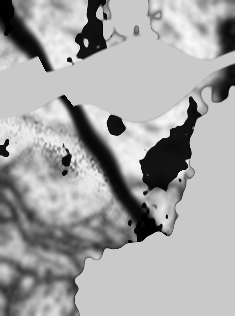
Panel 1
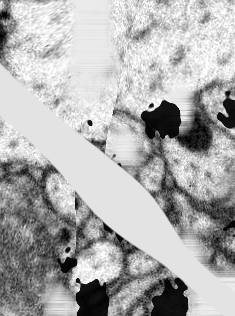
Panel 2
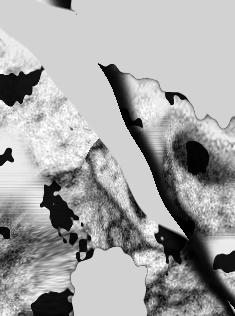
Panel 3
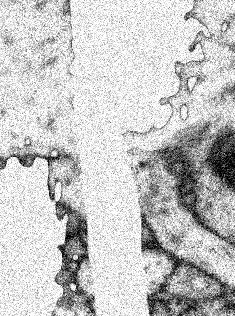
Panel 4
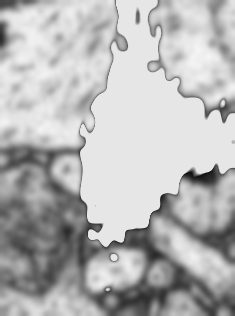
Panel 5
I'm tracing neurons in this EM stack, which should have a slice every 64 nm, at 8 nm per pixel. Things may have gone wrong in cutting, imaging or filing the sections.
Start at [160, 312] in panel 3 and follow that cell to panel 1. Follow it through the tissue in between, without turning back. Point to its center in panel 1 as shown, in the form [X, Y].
[42, 313]

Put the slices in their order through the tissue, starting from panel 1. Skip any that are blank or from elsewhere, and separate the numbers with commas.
1, 2, 5, 4, 3

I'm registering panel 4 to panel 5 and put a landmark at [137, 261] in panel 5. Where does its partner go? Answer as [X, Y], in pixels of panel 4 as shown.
[155, 265]

